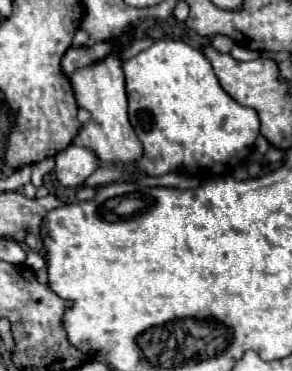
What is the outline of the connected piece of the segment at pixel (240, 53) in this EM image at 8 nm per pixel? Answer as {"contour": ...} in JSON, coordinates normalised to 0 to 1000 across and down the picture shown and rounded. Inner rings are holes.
{"contour":[[[798,124],[791,151],[798,151],[805,162],[873,162],[873,156],[887,156],[894,146],[887,146],[887,140],[866,140],[866,135],[853,135],[853,129],[832,129],[832,124]]]}

